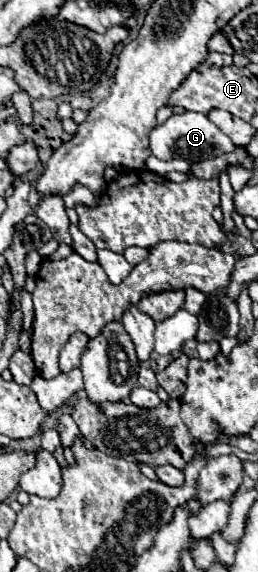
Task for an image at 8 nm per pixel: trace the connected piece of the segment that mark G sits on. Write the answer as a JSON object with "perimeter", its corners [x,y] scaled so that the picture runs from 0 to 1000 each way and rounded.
{"perimeter":[[[713,196],[713,199],[674,199],[667,206],[651,206],[636,217],[605,220],[581,231],[581,259],[589,259],[589,269],[620,280],[698,276],[752,287],[752,283],[783,283],[783,280],[899,266],[915,255],[791,199]]]}

